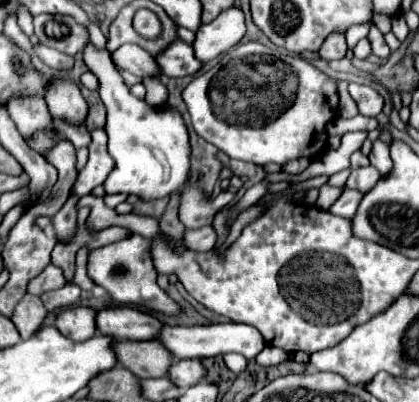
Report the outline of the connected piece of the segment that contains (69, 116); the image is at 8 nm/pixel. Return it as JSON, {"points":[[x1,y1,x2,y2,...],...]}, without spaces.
{"points":[[71,79,51,81,45,93,45,101,55,119,61,119,73,127,83,125,87,119,87,101]]}

